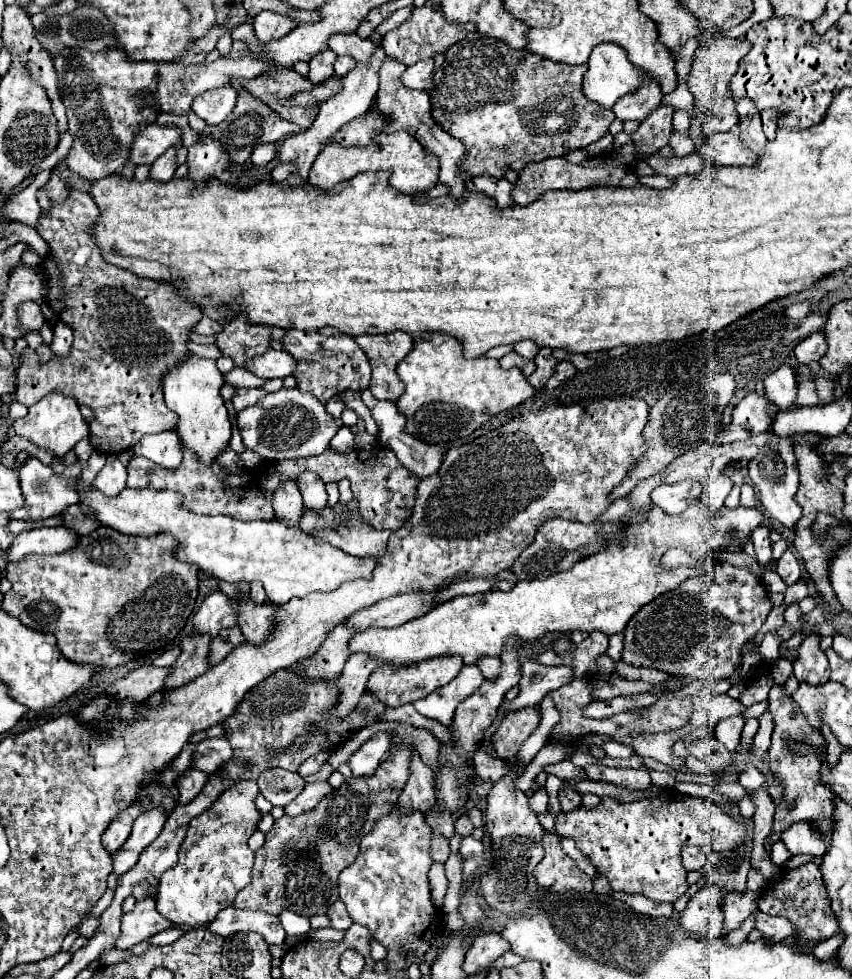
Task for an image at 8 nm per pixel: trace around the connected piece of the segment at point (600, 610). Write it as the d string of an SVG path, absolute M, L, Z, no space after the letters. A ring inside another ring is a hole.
M701 499L691 503L681 515L669 515L655 507L641 525L627 525L625 539L613 539L603 553L585 557L569 571L555 573L543 581L519 581L511 591L455 597L395 629L365 629L351 637L349 655L367 653L379 665L395 667L459 655L465 665L477 665L481 657L501 657L509 637L517 637L525 645L553 631L621 633L643 605L699 573L695 567L681 567L677 571L659 567L661 555L669 547L685 547L693 557L713 561L713 551L723 547L723 537L729 529L737 529L739 543L743 543L755 527L763 525L763 513L757 509L725 507L719 517L707 517L705 513L707 507Z

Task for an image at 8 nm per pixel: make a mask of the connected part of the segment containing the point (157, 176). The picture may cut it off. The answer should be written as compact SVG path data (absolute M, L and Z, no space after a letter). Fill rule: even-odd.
M181 143L177 145L177 147L171 147L171 149L167 149L153 165L151 165L151 173L149 173L149 179L153 179L153 181L161 181L161 183L165 183L165 181L171 181L173 179L173 173L175 173L175 169L177 169L177 163L175 163L175 153L177 153L177 149L181 147Z

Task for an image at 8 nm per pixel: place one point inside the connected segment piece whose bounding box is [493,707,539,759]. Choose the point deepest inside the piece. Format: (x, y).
(516, 727)

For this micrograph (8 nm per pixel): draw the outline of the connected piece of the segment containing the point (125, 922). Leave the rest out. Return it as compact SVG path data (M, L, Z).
M147 897L143 901L137 901L135 909L125 913L121 917L121 935L115 943L117 949L131 949L133 945L175 927L175 923L167 921L161 913L155 909L155 897Z

